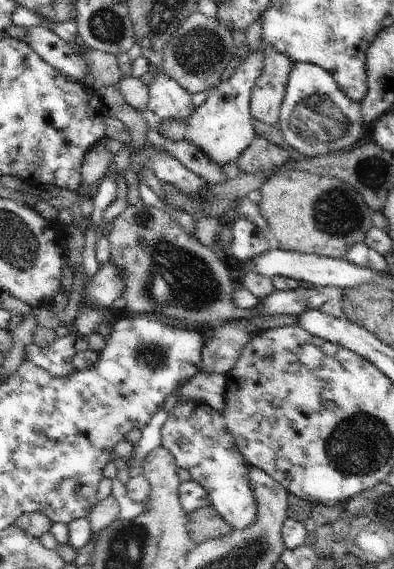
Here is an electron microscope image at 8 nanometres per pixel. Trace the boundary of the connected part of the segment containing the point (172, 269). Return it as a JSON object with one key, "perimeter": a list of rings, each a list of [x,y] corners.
{"perimeter":[[[140,200],[128,204],[112,222],[113,228],[107,235],[110,260],[123,276],[123,297],[127,300],[129,315],[159,314],[173,320],[177,318],[181,324],[192,328],[206,328],[232,319],[257,324],[259,330],[299,325],[298,317],[292,314],[261,316],[253,310],[237,308],[231,300],[237,284],[226,267],[223,254],[187,234],[176,219],[165,210]]]}

